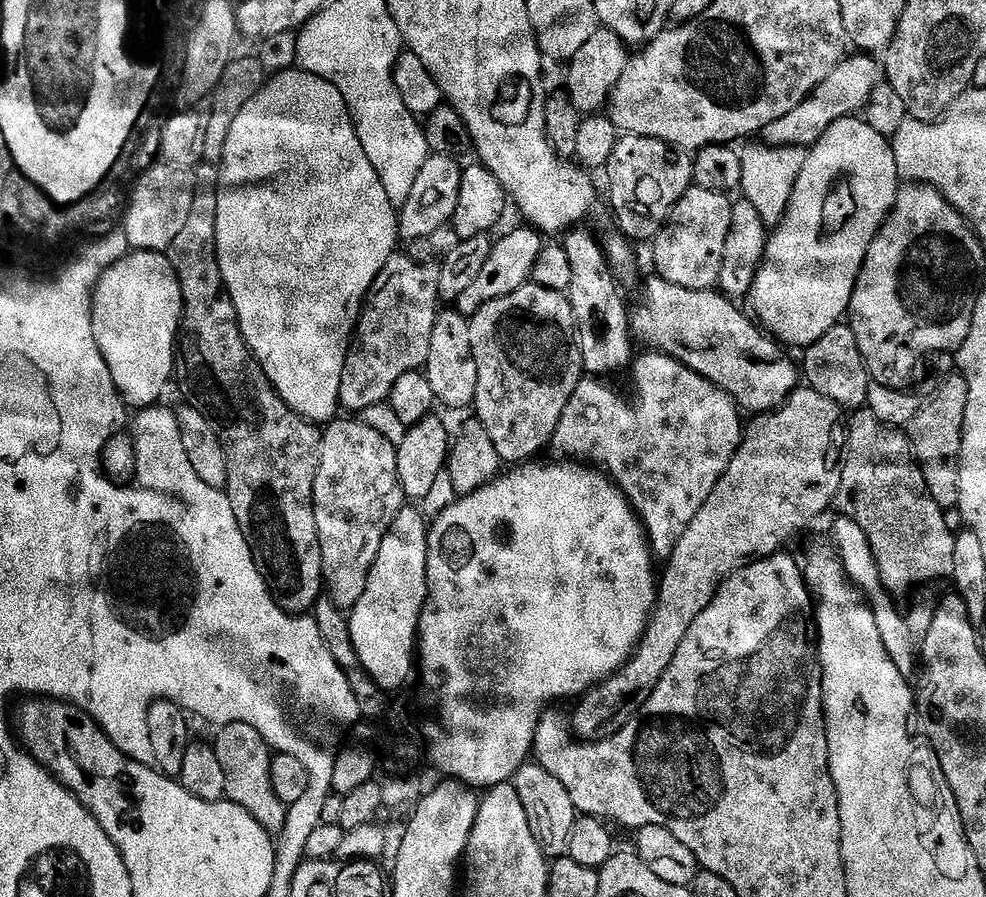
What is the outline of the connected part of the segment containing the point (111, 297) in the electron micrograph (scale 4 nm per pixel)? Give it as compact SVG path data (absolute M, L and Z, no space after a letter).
M139 250L129 251L127 256L122 257L114 266L110 266L102 278L96 284L96 290L92 293L92 308L94 326L94 338L98 342L98 350L102 350L102 358L106 358L106 366L110 366L110 374L114 378L114 386L120 391L127 405L136 410L150 408L159 405L164 399L164 391L172 380L172 367L176 364L176 335L181 335L182 321L184 319L184 299L182 298L182 286L178 274L174 270L171 259L164 252L142 252Z

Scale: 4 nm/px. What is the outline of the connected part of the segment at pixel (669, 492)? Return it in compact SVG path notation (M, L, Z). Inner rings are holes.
M655 350L645 353L630 368L632 384L636 387L636 397L633 400L619 396L610 385L604 384L608 382L603 379L581 380L558 422L556 433L552 435L551 447L557 448L561 457L591 462L609 473L620 485L624 495L632 501L632 507L642 513L643 523L653 533L656 531L660 536L668 536L672 532L668 508L676 504L676 509L672 512L673 518L677 520L677 525L687 524L690 513L698 512L706 498L710 498L714 486L718 486L721 471L730 466L742 439L742 412L727 392L690 370L682 361Z

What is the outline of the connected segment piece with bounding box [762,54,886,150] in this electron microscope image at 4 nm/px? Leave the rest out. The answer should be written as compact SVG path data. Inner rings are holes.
M856 54L851 58L845 58L841 64L834 66L830 74L820 83L808 99L794 106L790 114L783 118L778 118L778 122L770 122L762 133L763 143L768 146L783 146L786 148L803 148L805 150L812 147L838 122L847 116L856 116L867 109L870 102L870 94L885 79L886 72L875 55ZM853 59L853 60L852 60Z

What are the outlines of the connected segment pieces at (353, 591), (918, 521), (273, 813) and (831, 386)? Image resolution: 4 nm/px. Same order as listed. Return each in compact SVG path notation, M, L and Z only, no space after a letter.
M337 418L323 429L320 441L320 465L316 471L313 500L324 558L326 592L332 603L341 610L355 608L358 598L366 594L368 579L378 558L378 550L382 550L382 542L394 518L406 506L404 486L400 481L397 445L391 444L378 429L363 424L360 421L363 419L348 419L352 420Z
M860 410L851 417L846 432L846 464L850 469L850 484L856 487L852 496L851 515L858 526L864 528L876 557L880 576L889 590L912 588L915 584L928 584L931 580L951 577L956 570L956 537L948 525L945 509L933 498L924 471L912 450L912 441L899 427L882 423L874 413Z
M234 722L223 725L219 730L221 732L214 739L214 747L222 768L226 770L227 799L245 808L268 832L282 833L288 822L288 808L282 798L274 794L273 749L269 748L266 738L262 738L262 734L258 734L258 730L249 724Z
M844 322L837 324L826 334L822 334L818 342L808 345L803 356L802 372L811 387L826 394L826 398L845 410L860 410L867 405L870 373L851 326Z

